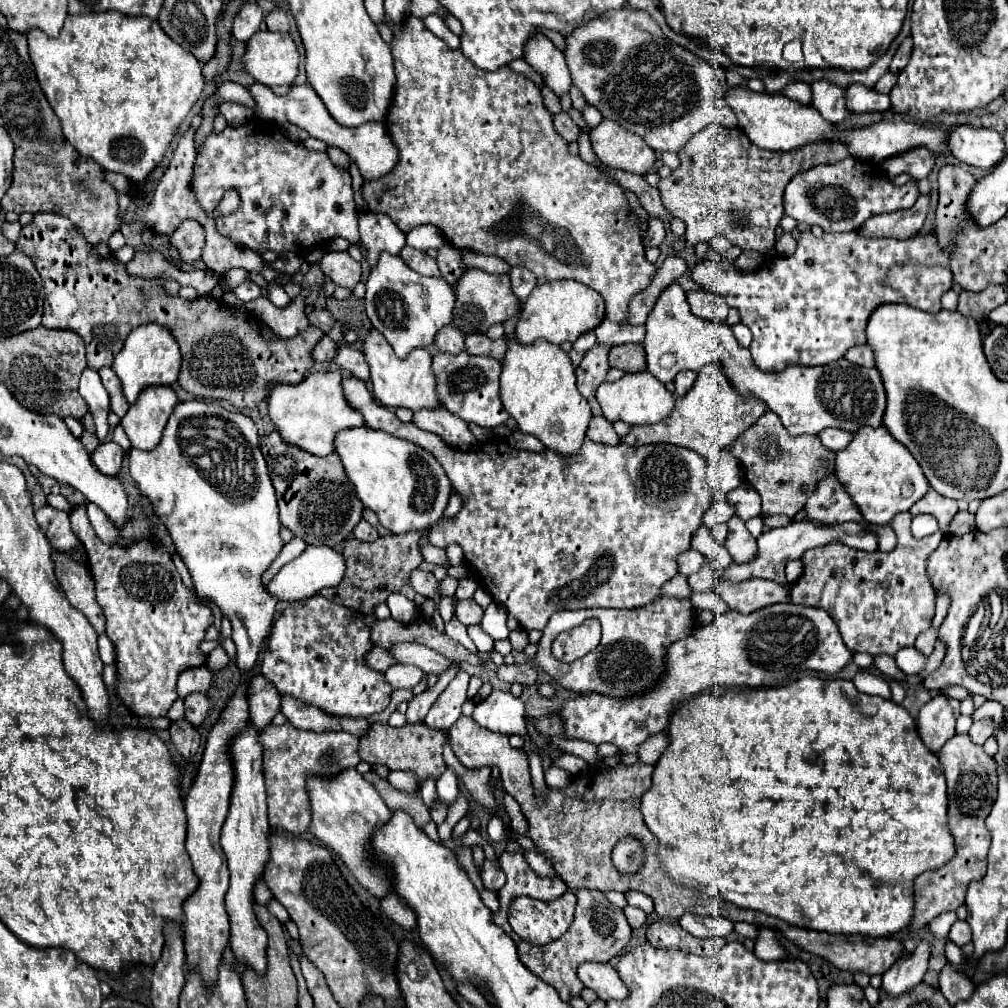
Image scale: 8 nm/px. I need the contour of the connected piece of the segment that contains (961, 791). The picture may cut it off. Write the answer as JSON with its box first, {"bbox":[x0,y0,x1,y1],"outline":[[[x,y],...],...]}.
{"bbox":[908,735,996,931],"outline":[[[954,735],[940,749],[938,759],[944,767],[948,781],[948,827],[954,837],[956,855],[940,869],[922,873],[914,881],[914,917],[908,925],[910,931],[922,931],[934,917],[956,911],[966,897],[966,887],[986,873],[986,857],[990,847],[990,833],[984,825],[996,801],[996,761],[984,749],[970,741],[968,735]]]}

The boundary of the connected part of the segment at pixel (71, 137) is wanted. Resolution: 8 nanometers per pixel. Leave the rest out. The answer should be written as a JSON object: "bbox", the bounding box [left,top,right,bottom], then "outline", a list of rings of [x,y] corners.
{"bbox":[26,11,204,181],"outline":[[[120,11],[68,15],[58,37],[30,29],[26,39],[38,83],[58,115],[68,143],[72,143],[80,155],[100,163],[102,169],[122,173],[132,181],[148,177],[162,161],[172,135],[198,101],[204,87],[200,61],[174,43],[160,29],[158,21],[142,15],[126,17]]]}

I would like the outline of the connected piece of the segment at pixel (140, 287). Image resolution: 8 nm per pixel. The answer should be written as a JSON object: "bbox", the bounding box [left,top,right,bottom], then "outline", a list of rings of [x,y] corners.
{"bbox":[16,213,324,407],"outline":[[[36,213],[32,223],[24,225],[20,237],[16,241],[16,249],[28,255],[38,269],[44,289],[46,289],[46,303],[42,315],[42,327],[48,329],[70,329],[78,331],[86,343],[86,361],[88,367],[100,371],[102,367],[110,367],[118,351],[122,349],[128,333],[142,325],[142,323],[160,323],[172,331],[176,337],[180,351],[182,351],[182,371],[178,383],[192,395],[206,397],[206,399],[224,399],[236,407],[256,407],[264,399],[266,383],[300,383],[304,375],[314,365],[312,361],[312,347],[324,335],[318,327],[308,327],[294,339],[276,339],[272,343],[264,341],[258,331],[258,321],[254,317],[246,317],[240,311],[226,307],[222,301],[216,301],[208,295],[198,297],[196,301],[184,301],[180,297],[168,297],[156,279],[132,279],[126,273],[126,267],[112,257],[100,259],[92,253],[92,245],[80,237],[80,233],[72,227],[72,223],[54,213]]]}

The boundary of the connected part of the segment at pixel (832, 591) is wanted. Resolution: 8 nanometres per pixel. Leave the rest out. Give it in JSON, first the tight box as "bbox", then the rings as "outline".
{"bbox":[790,511,944,655],"outline":[[[908,511],[892,519],[890,527],[898,543],[890,553],[856,551],[844,547],[844,543],[828,543],[804,551],[800,559],[804,571],[790,589],[790,601],[828,611],[852,653],[896,655],[898,649],[914,645],[916,637],[930,627],[934,617],[936,593],[926,577],[926,559],[938,549],[944,533],[936,531],[924,539],[914,539],[910,521],[912,515]]]}

